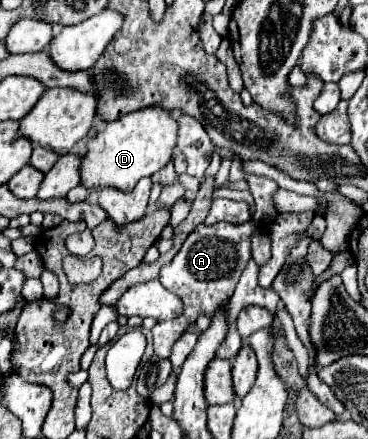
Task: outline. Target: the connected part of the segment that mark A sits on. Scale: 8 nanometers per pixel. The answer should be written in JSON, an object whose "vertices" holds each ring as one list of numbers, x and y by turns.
{"vertices":[[253,222,245,224,199,224,183,242,181,250,173,258,171,264,165,264,159,274,159,282,173,294,177,294,183,300,183,314,171,322,157,324,153,332,153,344,155,354,159,358,169,358,173,344,187,332,189,326,197,322,197,318,213,316,217,308,227,302,239,282,239,276,251,258,251,234,253,234]]}

